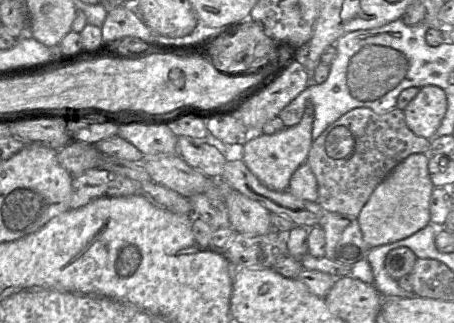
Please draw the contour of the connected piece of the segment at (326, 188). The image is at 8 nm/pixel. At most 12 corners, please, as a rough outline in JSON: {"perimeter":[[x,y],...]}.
{"perimeter":[[355,108],[313,141],[325,210],[358,217],[406,157],[430,153],[398,108]]}

